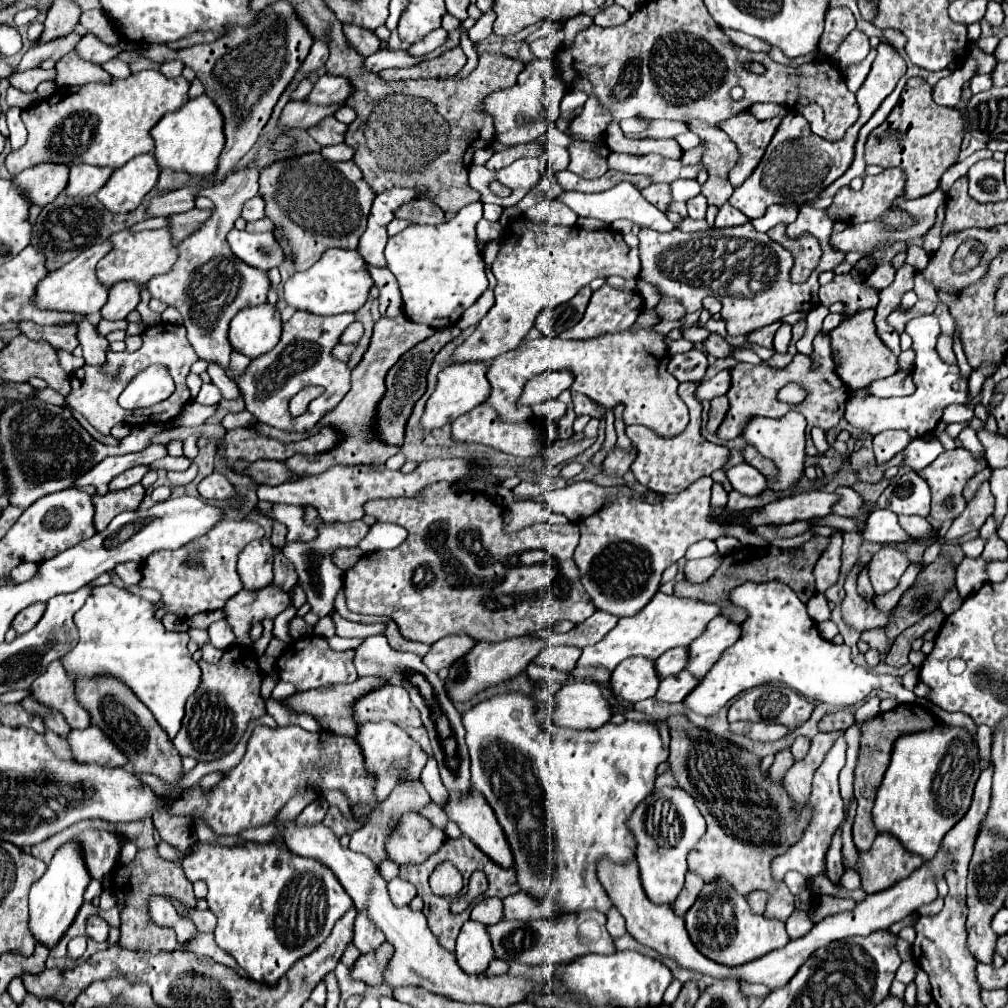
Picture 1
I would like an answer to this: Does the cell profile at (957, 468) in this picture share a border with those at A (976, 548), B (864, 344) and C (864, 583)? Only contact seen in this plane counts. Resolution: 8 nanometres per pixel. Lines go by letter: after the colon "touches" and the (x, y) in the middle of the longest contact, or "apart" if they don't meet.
A: apart
B: apart
C: apart

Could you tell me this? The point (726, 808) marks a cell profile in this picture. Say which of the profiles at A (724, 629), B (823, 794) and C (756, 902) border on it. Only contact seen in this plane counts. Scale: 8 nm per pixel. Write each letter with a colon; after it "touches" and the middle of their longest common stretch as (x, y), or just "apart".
A: apart
B: touches (787, 846)
C: touches (756, 889)

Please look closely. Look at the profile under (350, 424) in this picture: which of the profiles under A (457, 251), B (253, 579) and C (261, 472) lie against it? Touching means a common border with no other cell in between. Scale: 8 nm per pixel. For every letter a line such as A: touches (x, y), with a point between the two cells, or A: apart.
A: touches (418, 322)
B: apart
C: touches (288, 469)

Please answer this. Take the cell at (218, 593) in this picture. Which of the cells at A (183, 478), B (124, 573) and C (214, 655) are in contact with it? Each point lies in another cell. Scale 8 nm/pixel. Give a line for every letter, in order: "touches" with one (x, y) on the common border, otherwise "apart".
A: apart
B: touches (141, 574)
C: apart

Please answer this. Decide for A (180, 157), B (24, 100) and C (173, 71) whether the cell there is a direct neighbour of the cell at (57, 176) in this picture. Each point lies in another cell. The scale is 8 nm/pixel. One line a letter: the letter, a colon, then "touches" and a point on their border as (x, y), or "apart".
A: apart
B: apart
C: apart

